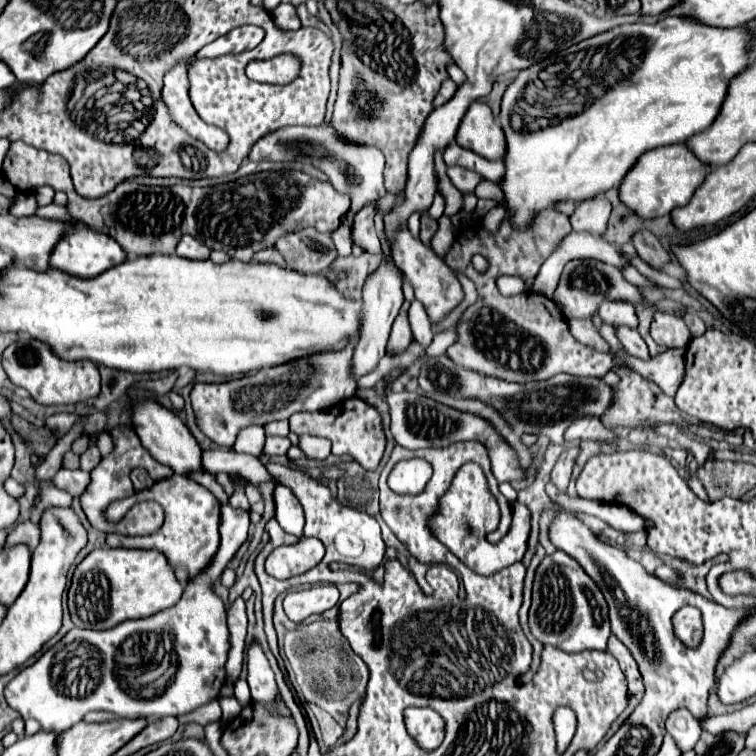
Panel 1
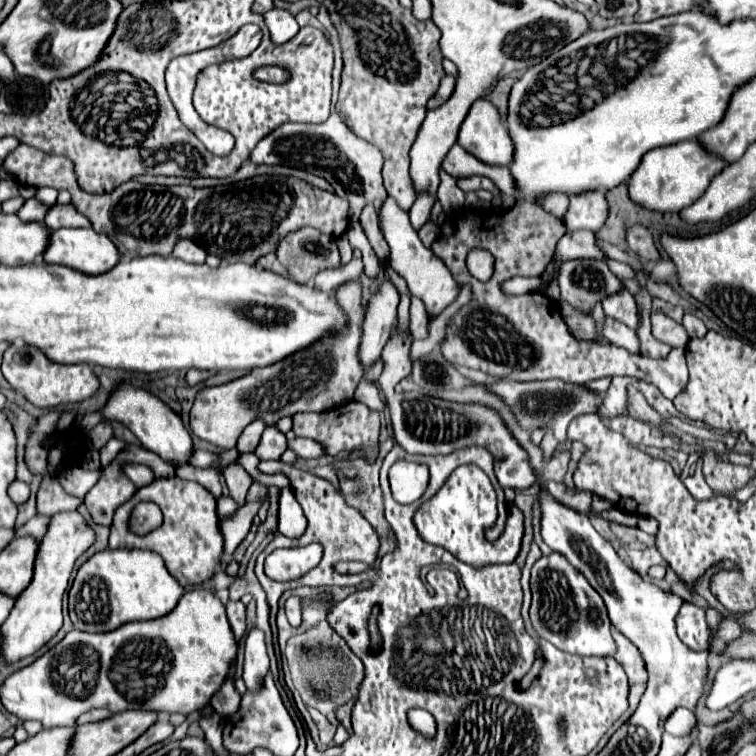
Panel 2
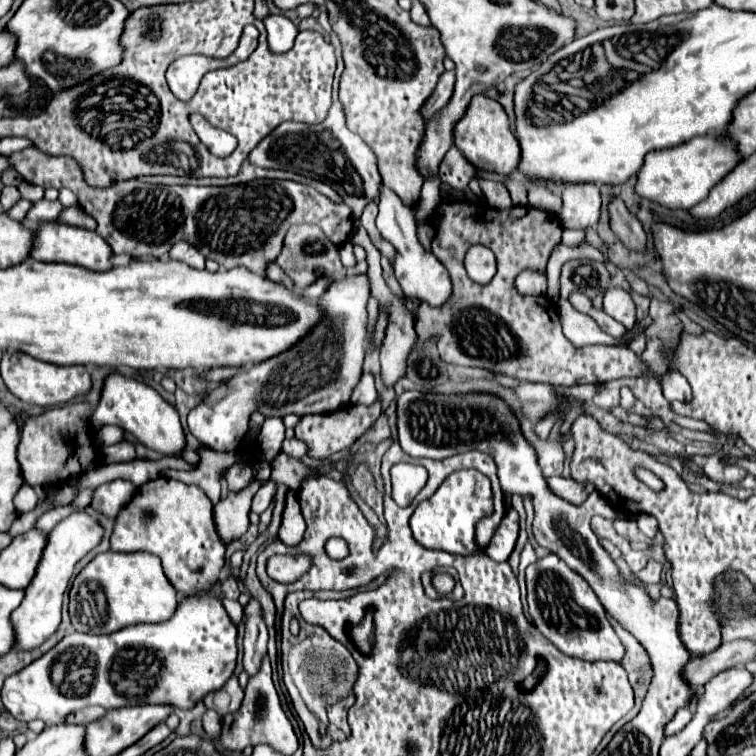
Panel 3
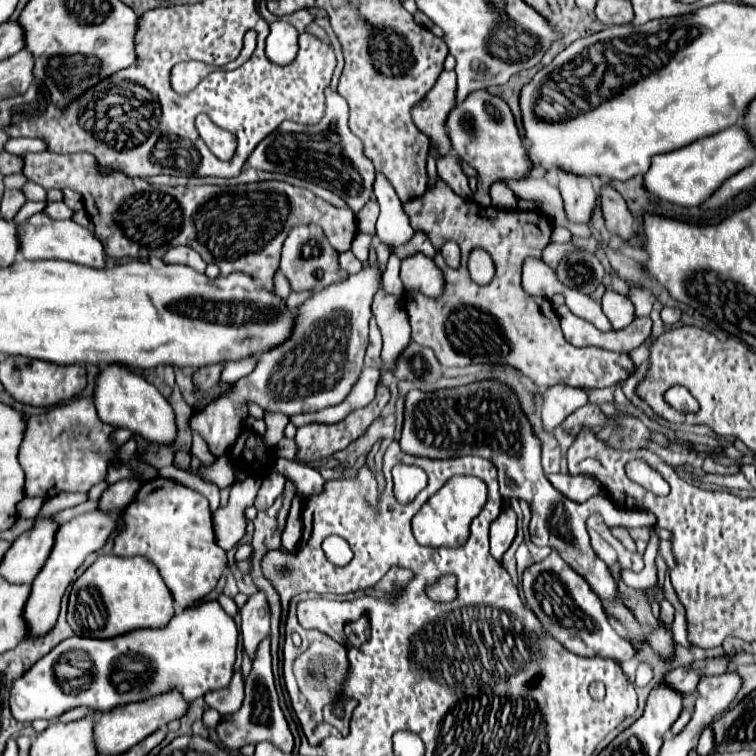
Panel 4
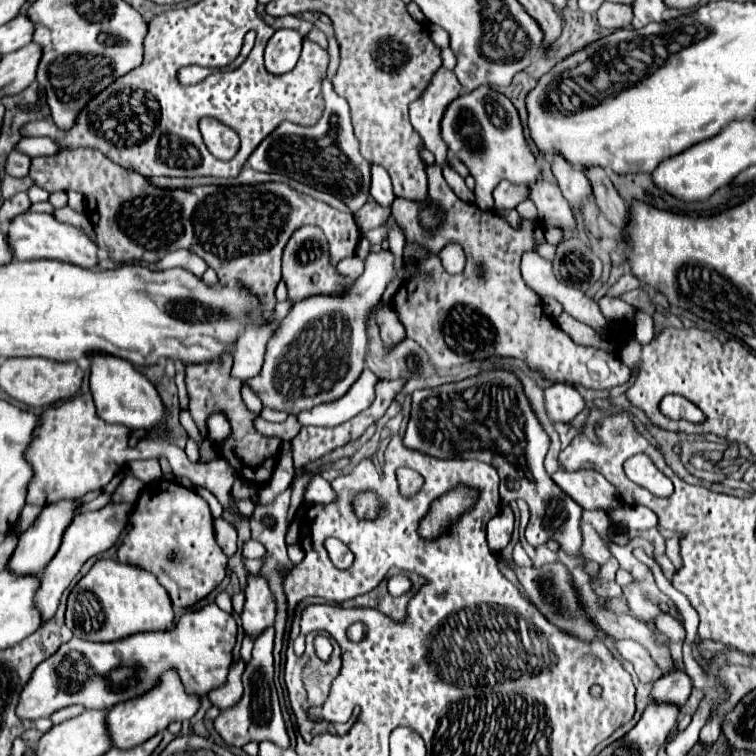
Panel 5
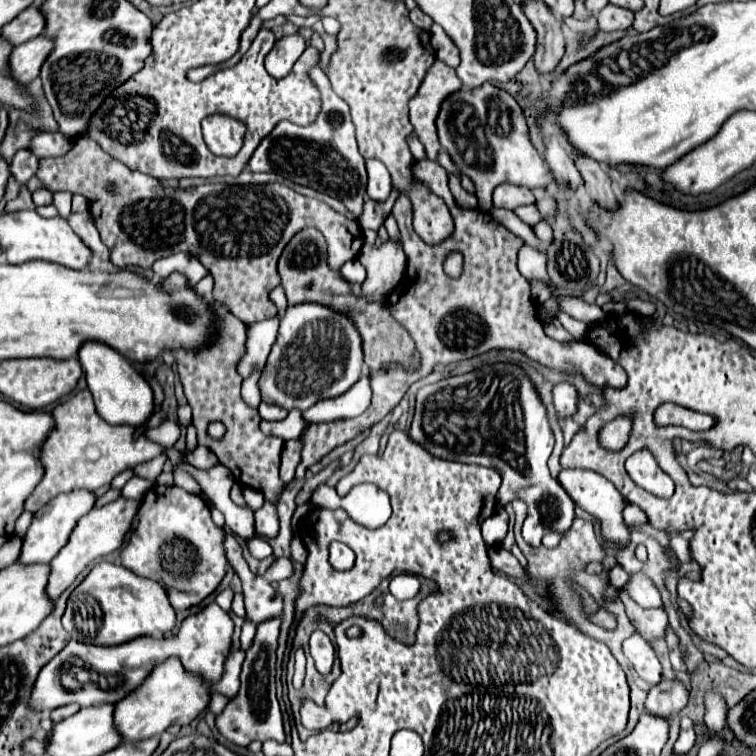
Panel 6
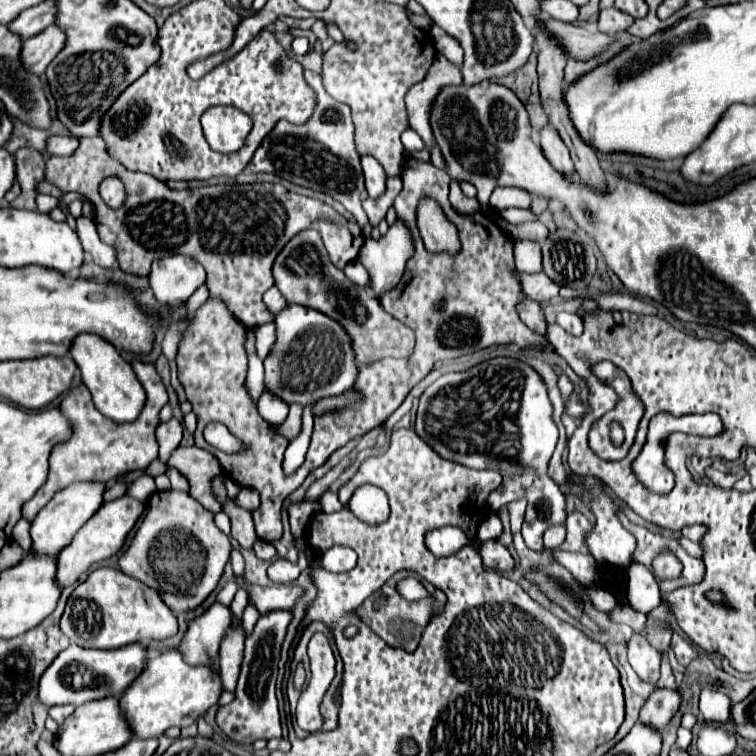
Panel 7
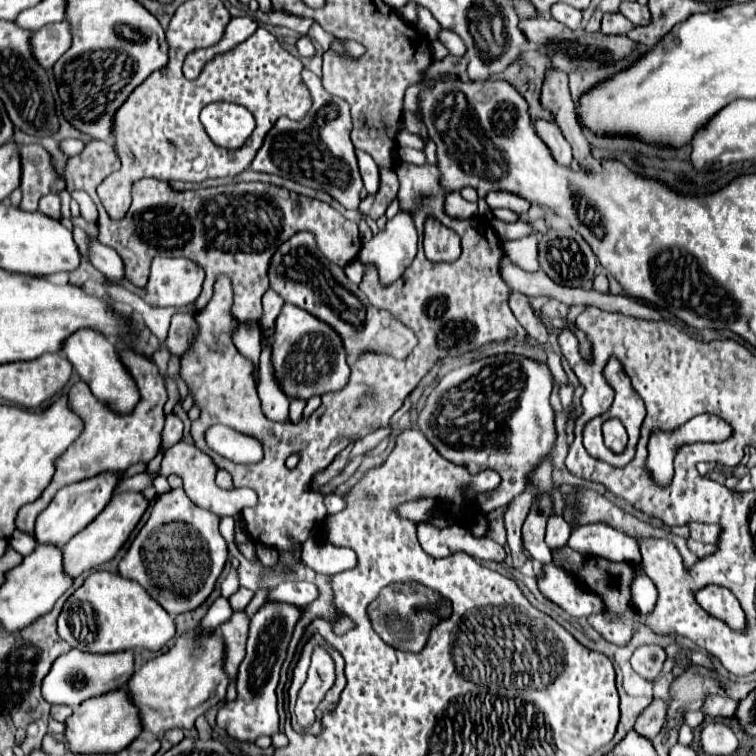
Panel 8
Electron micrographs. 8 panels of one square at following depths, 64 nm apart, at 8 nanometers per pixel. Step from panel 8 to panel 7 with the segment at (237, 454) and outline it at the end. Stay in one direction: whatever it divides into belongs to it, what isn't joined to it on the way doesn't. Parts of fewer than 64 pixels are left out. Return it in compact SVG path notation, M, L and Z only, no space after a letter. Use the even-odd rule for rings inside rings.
M208 424L204 428L204 438L208 444L214 444L216 448L226 452L236 452L240 448L240 442L228 432L224 424Z

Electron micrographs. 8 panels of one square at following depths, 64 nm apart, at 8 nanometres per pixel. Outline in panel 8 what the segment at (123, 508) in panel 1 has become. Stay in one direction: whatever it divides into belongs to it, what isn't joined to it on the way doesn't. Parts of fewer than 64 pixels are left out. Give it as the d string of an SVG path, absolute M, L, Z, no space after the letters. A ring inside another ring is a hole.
M180 488L156 496L150 518L120 560L118 570L120 576L140 582L170 616L176 616L198 608L210 596L226 558L228 546L218 532L218 516L198 508Z

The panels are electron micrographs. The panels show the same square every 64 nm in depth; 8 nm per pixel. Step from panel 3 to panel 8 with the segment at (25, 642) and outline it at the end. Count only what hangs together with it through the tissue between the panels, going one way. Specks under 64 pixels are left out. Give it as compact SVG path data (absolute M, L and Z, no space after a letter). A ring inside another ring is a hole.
M122 492L112 496L110 504L106 504L106 508L84 528L80 530L76 536L70 538L70 542L62 548L62 556L64 556L64 572L70 574L70 578L80 576L84 570L96 568L102 562L108 562L114 558L114 554L122 548L122 544L128 540L130 532L136 528L136 524L140 522L142 514L146 512L148 502L142 494L138 492Z

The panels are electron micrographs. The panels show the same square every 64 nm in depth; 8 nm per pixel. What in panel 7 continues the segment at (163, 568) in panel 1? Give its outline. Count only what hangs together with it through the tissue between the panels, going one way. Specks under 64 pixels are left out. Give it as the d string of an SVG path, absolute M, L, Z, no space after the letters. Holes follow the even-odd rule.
M106 566L90 572L90 576L76 586L62 614L60 630L78 646L108 650L132 642L150 642L174 636L178 632L178 622L174 612L162 604L162 598L154 588L144 586L122 570Z

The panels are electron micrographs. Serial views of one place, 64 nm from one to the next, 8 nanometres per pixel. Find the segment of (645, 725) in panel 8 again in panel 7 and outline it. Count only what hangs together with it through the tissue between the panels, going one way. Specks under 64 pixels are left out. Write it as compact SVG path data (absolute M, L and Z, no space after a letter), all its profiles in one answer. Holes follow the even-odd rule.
M656 688L642 712L640 712L640 722L662 730L674 716L674 712L678 712L678 708L682 706L682 696L678 696L678 690L670 690L670 688Z

